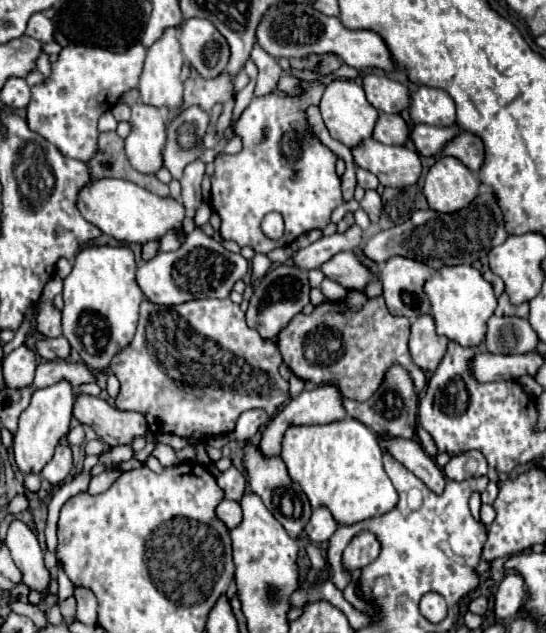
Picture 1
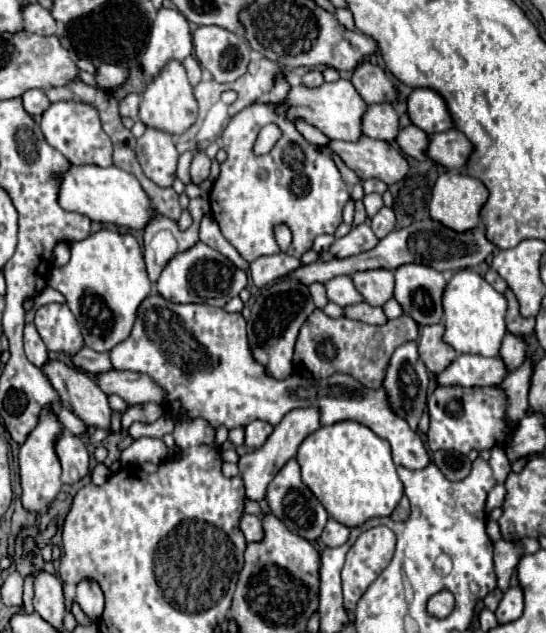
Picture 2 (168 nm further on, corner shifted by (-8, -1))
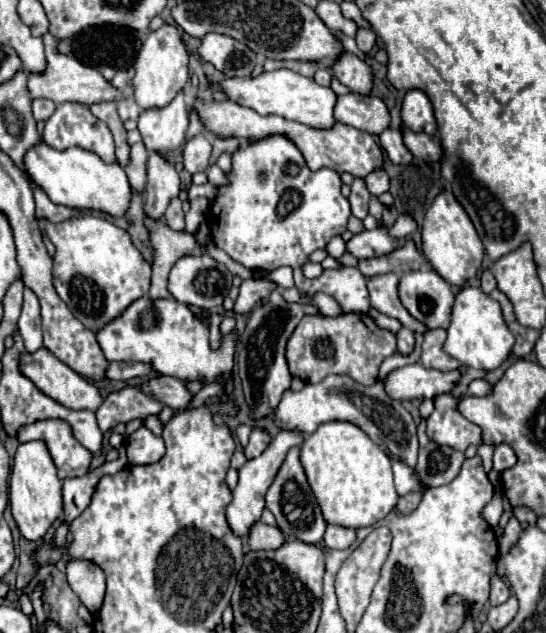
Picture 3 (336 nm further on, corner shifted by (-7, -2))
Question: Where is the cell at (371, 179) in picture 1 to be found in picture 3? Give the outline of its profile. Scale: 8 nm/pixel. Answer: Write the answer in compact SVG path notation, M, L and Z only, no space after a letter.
M383 168L367 174L365 176L365 182L367 182L369 192L375 194L375 196L379 196L379 194L383 194L383 192L389 190L389 176L387 176L387 172Z

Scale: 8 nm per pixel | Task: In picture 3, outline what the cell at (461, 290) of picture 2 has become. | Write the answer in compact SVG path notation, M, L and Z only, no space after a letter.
M465 286L455 298L453 318L451 318L451 326L447 328L447 340L443 346L445 352L451 358L459 360L463 366L491 372L509 358L513 344L515 344L515 336L509 332L503 320L501 306L479 288Z

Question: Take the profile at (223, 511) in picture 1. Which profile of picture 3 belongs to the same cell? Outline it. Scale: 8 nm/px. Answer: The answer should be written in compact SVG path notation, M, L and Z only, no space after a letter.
M257 522L251 528L247 542L251 550L275 550L281 548L287 542L287 538L277 526L267 526L263 522Z

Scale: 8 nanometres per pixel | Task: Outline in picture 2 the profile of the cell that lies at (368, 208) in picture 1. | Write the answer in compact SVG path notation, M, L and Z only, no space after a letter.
M382 207L374 217L372 217L372 231L376 233L378 239L386 237L394 229L394 211L390 207Z

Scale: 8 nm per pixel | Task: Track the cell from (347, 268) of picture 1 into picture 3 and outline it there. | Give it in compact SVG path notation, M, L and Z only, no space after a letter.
M381 274L381 276L373 276L367 280L367 290L371 296L371 306L375 310L379 310L385 316L391 316L395 320L399 320L405 328L413 330L413 332L429 332L429 328L425 324L419 324L419 320L415 320L401 304L399 294L397 294L397 284L399 284L399 276L397 274Z

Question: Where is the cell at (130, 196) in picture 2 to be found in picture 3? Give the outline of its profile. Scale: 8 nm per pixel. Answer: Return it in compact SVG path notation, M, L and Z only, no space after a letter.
M41 140L25 152L23 166L33 184L37 184L53 204L77 210L103 210L111 216L123 216L127 212L131 186L125 170L115 162L107 164L99 160L99 156L95 156L93 152L87 152L83 148L67 148L59 152Z

